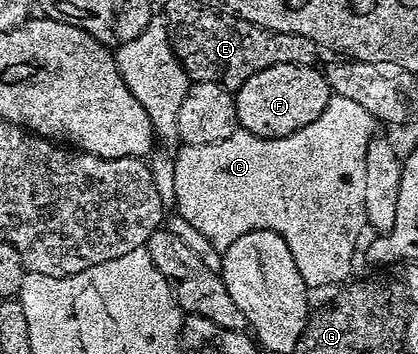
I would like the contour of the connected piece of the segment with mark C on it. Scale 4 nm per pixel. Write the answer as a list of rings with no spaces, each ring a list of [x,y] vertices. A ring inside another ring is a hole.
[[[331,94],[328,105],[324,105],[324,113],[320,113],[320,117],[316,117],[316,121],[312,121],[312,125],[304,125],[304,129],[296,129],[296,133],[292,133],[288,137],[261,139],[258,135],[239,129],[232,133],[232,137],[224,137],[224,141],[212,141],[208,145],[179,146],[178,156],[174,159],[174,203],[178,206],[183,221],[192,230],[199,231],[215,247],[215,252],[221,253],[225,251],[229,240],[240,237],[249,231],[259,231],[260,229],[275,231],[280,233],[280,237],[284,237],[288,249],[292,249],[296,269],[300,269],[300,277],[304,277],[307,288],[333,288],[335,284],[347,282],[345,274],[349,262],[350,248],[355,248],[362,235],[360,234],[362,227],[367,226],[366,198],[364,197],[364,185],[366,184],[364,181],[364,161],[371,142],[376,135],[374,126],[376,126],[374,115],[368,113],[368,109],[364,109],[364,105],[350,100],[349,97]]]

